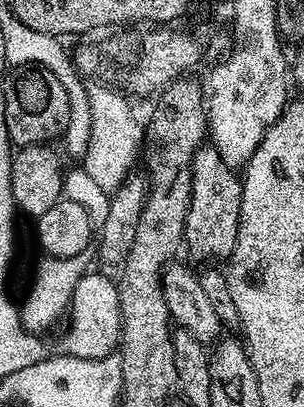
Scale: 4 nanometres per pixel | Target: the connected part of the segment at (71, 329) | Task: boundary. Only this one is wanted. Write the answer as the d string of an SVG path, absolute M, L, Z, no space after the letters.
M87 272L76 284L72 292L72 300L68 307L70 323L66 326L66 335L62 338L62 346L67 355L72 358L89 360L106 360L110 354L119 349L122 332L122 317L120 316L120 296L117 281L106 274Z

